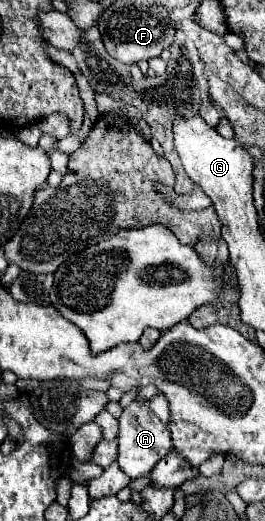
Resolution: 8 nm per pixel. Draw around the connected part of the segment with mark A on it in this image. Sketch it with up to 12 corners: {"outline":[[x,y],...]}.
{"outline":[[133,401],[119,417],[119,467],[147,475],[169,451],[167,427]]}

